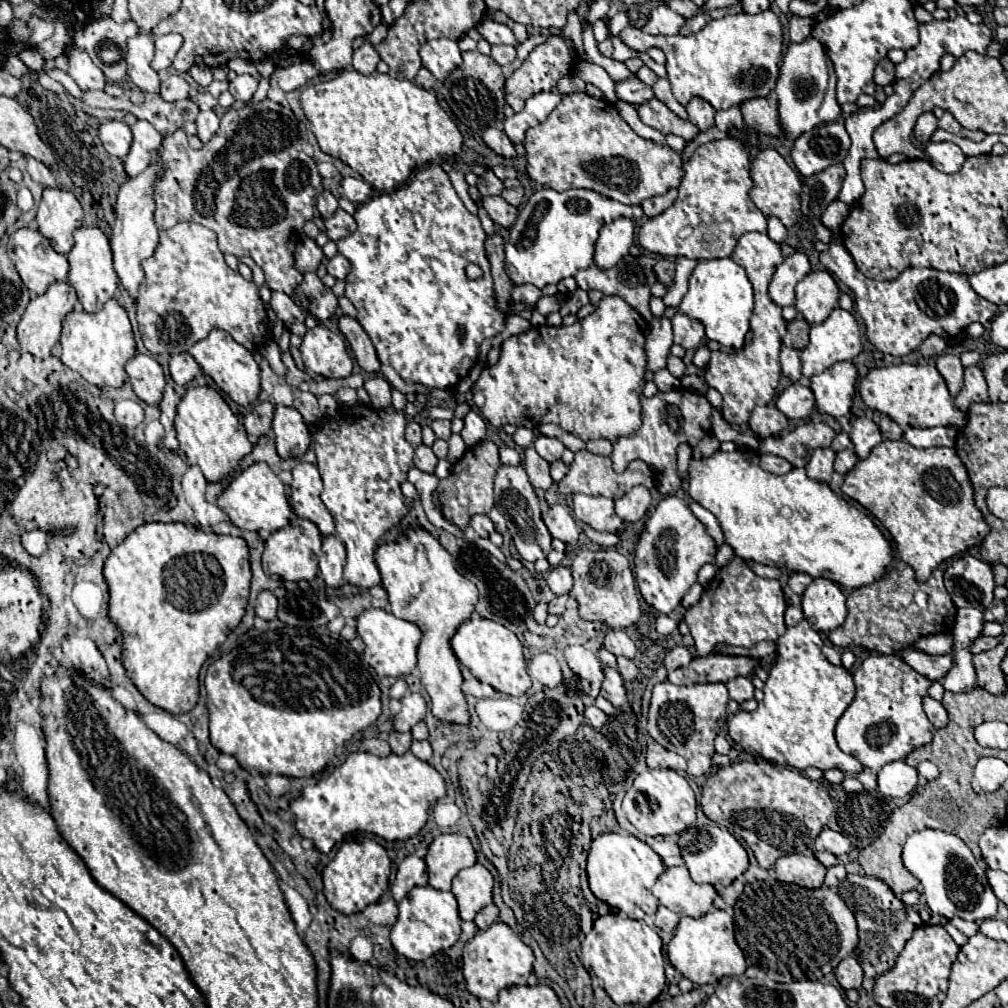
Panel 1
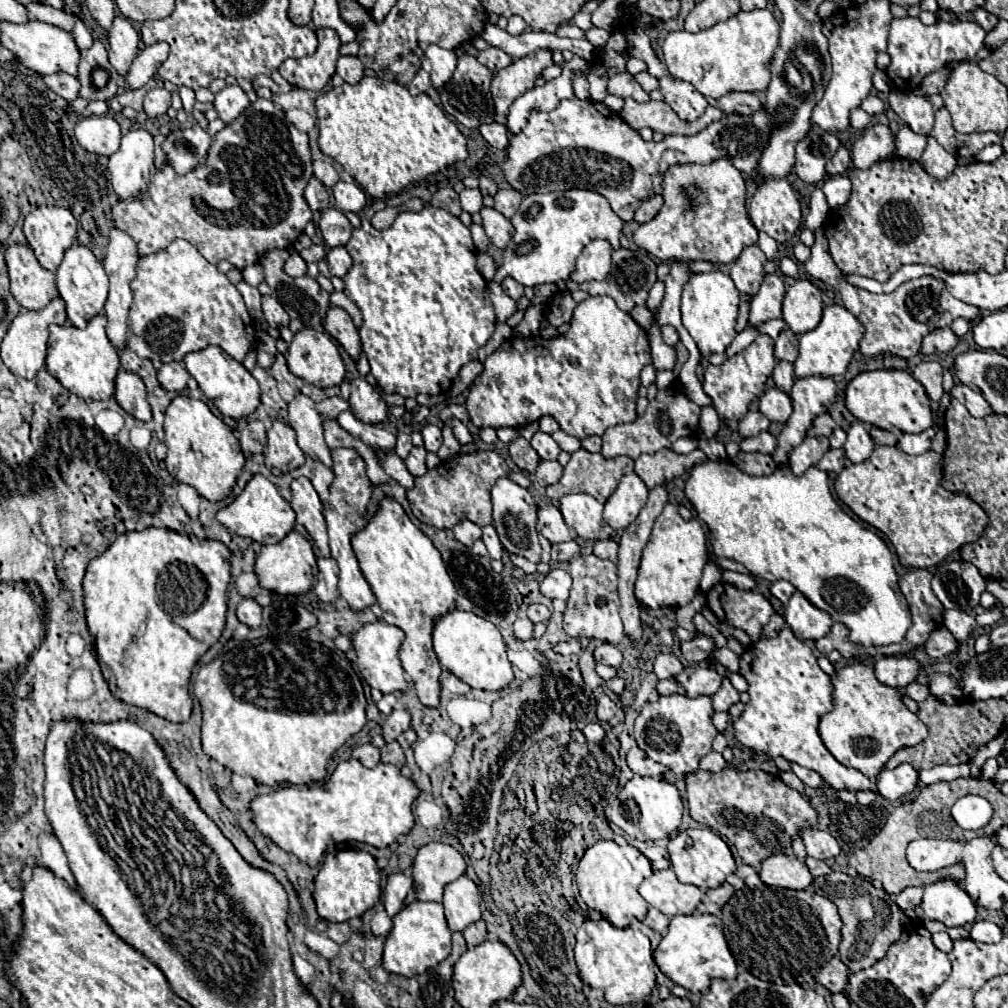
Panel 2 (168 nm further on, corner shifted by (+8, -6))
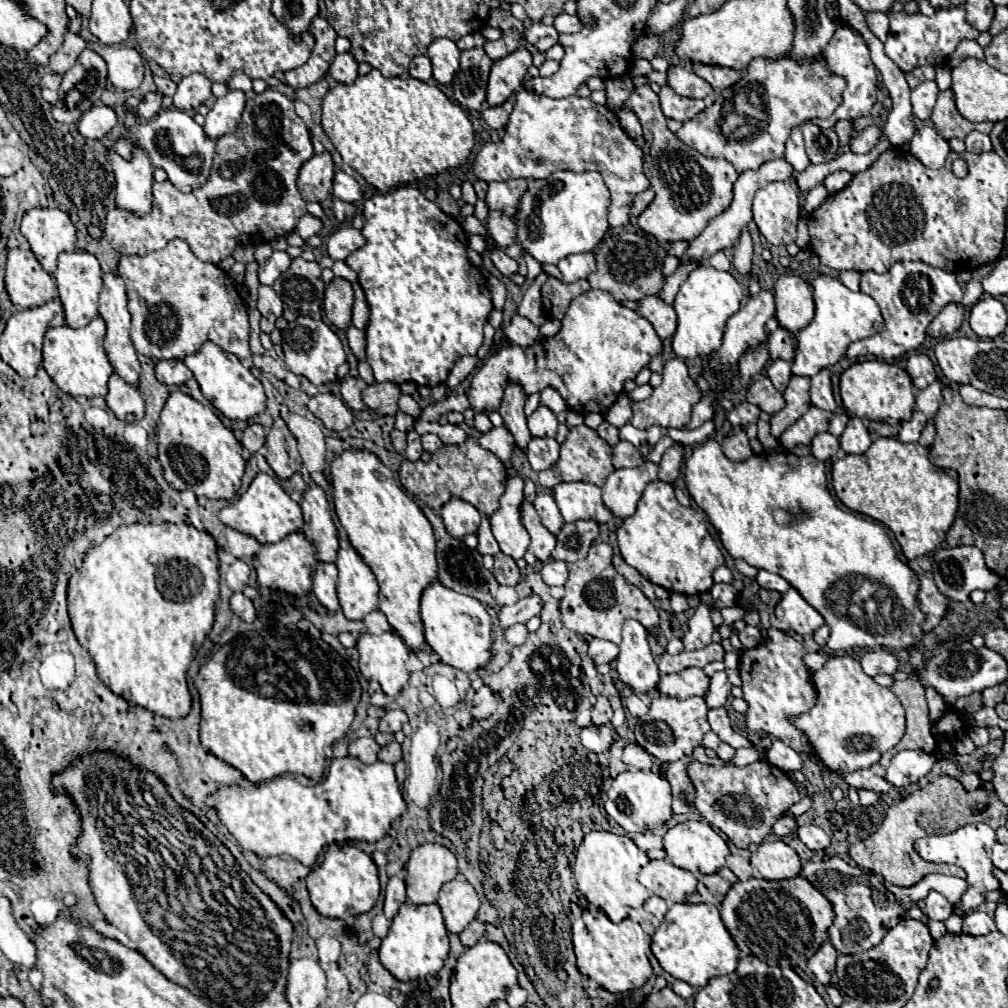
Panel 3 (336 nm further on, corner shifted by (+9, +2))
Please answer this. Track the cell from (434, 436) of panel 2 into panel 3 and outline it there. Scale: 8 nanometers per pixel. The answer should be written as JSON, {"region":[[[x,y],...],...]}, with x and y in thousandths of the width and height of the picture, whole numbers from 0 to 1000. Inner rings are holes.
{"region":[[[429,430],[419,432],[419,443],[421,443],[425,449],[433,449],[433,447],[437,445],[437,441],[438,441],[438,438],[437,438],[435,432],[429,432]]]}

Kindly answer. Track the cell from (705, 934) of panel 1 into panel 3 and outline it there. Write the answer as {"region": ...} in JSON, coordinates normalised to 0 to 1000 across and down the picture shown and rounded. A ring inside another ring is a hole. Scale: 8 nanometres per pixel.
{"region":[[[671,896],[663,902],[651,926],[647,928],[647,945],[661,965],[681,973],[687,979],[698,979],[706,969],[724,967],[732,959],[732,939],[718,920],[708,898]]]}

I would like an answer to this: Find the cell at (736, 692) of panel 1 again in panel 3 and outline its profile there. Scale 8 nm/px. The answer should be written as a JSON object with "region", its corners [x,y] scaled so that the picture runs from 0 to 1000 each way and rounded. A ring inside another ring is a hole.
{"region":[[[708,668],[708,670],[704,672],[704,682],[702,682],[700,689],[698,689],[700,699],[702,699],[704,703],[720,699],[722,691],[724,691],[724,684],[726,684],[726,678],[722,676],[720,668]]]}

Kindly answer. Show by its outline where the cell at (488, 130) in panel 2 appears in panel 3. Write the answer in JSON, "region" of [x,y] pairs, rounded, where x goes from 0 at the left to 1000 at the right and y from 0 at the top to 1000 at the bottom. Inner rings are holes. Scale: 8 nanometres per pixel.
{"region":[[[504,98],[504,100],[500,100],[498,104],[492,104],[492,106],[480,106],[478,118],[480,118],[488,128],[496,128],[496,126],[500,126],[500,124],[504,122],[504,116],[506,116],[506,112],[508,112],[508,106],[510,106],[508,98]]]}

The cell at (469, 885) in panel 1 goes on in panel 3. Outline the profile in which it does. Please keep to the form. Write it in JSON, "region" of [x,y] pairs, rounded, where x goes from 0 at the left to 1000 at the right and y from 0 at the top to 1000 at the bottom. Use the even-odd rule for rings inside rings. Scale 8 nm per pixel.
{"region":[[[454,870],[437,882],[435,900],[438,902],[438,910],[442,916],[442,922],[446,926],[458,926],[466,914],[472,912],[476,892],[470,884],[470,880]]]}

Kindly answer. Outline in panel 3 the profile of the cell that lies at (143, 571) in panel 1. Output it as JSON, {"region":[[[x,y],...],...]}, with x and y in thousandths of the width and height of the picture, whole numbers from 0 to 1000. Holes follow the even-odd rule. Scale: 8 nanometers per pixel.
{"region":[[[131,519],[131,521],[121,521],[115,525],[111,531],[107,531],[99,541],[91,543],[85,553],[83,561],[69,572],[67,576],[67,608],[69,608],[69,618],[71,626],[77,634],[77,638],[91,650],[95,658],[95,666],[99,676],[113,688],[123,691],[125,695],[131,695],[155,709],[167,711],[167,713],[179,713],[188,707],[188,686],[185,678],[185,666],[188,662],[188,656],[194,648],[194,644],[200,640],[204,634],[206,626],[210,624],[212,618],[212,604],[216,598],[216,553],[214,553],[214,537],[210,531],[204,527],[196,527],[194,523],[181,519]]]}

